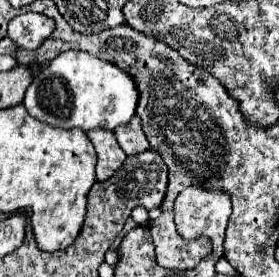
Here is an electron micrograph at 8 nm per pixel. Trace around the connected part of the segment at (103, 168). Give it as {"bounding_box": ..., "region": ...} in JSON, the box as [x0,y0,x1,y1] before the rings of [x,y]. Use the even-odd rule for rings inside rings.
{"bounding_box":[89,130,125,180],"region":[[[89,130],[89,140],[93,142],[99,162],[97,162],[97,180],[107,180],[115,170],[121,168],[125,162],[125,152],[119,148],[115,134],[109,130]]]}

